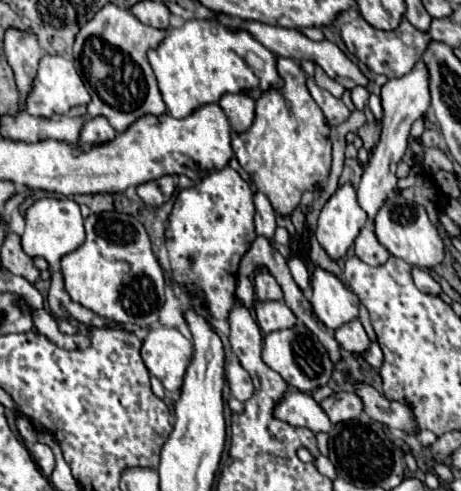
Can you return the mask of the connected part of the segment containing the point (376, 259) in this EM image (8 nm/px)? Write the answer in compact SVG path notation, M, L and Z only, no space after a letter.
M363 226L361 228L361 234L355 240L355 254L363 262L367 262L369 266L381 266L389 258L387 248L379 244L379 240L375 236L375 230L371 226Z

